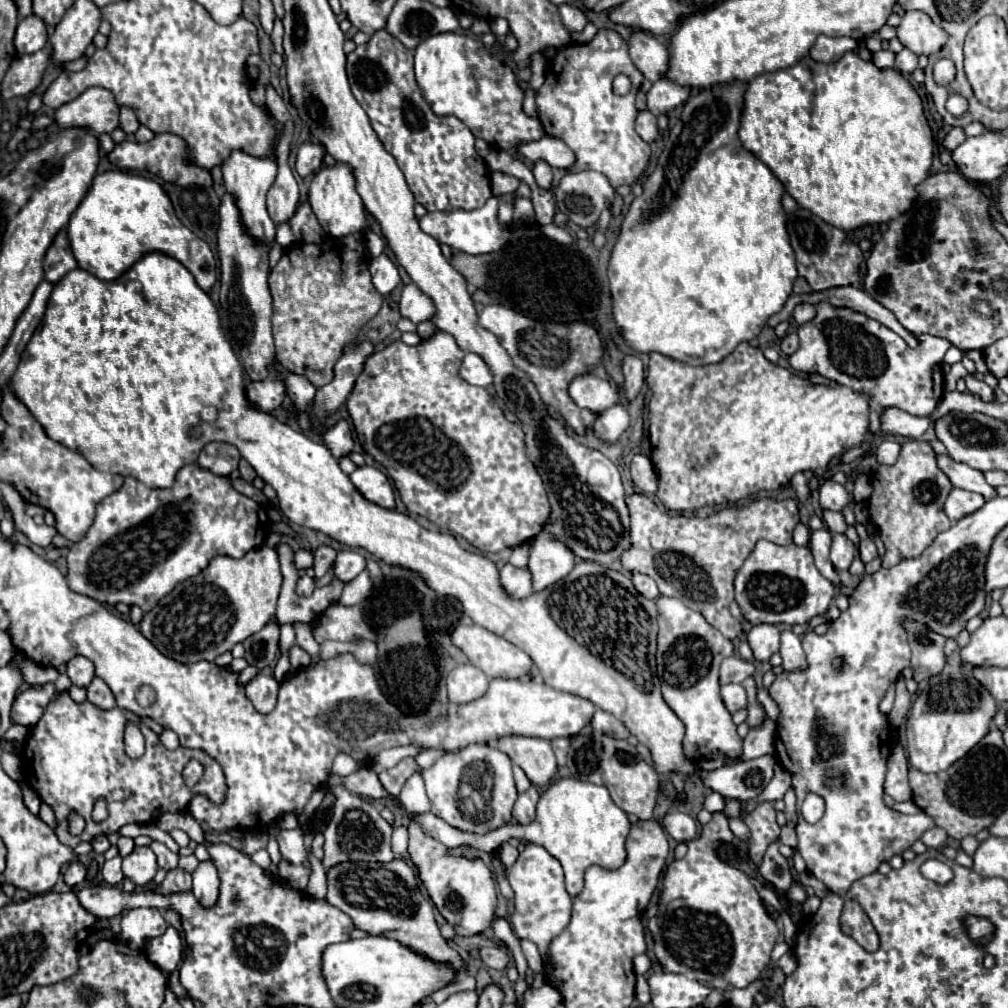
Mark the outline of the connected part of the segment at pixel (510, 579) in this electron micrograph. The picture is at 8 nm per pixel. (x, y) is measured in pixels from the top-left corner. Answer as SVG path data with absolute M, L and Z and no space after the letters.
M505 564L501 568L501 586L513 600L521 600L521 598L531 596L529 570L527 568L521 570L521 568L515 568L511 564Z

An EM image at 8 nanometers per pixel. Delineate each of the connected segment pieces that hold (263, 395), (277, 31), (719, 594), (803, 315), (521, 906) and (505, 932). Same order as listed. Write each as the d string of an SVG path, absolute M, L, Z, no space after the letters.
M281 380L273 382L249 382L247 384L247 402L261 410L261 412L271 412L281 406L285 398L285 386Z
M276 17L275 22L274 22L273 31L270 37L271 37L273 46L274 46L274 50L281 55L284 54L284 50L282 46L283 35L284 35L283 24L281 21L277 21L277 17Z
M643 494L629 496L627 506L631 512L631 542L633 542L633 546L631 546L631 550L627 550L621 556L621 564L629 572L641 572L641 574L651 576L657 582L659 592L663 596L679 598L691 610L701 612L703 618L729 640L735 640L743 630L741 622L737 618L733 618L729 612L729 604L733 602L735 570L741 568L741 562L751 554L755 542L761 538L777 542L781 546L791 544L793 542L791 540L793 528L799 522L799 512L797 512L795 500L775 502L771 498L759 498L759 500L753 500L745 508L725 508L709 518L695 518L695 516L691 516L691 518L689 516L671 516L669 518L665 512L661 512L655 506L653 500L645 498Z
M799 304L795 310L793 310L793 318L797 324L805 324L805 322L811 322L815 316L815 306L811 304Z
M527 844L527 848L519 854L517 862L509 868L509 884L515 892L513 896L513 914L509 916L513 930L519 938L527 938L539 946L541 956L547 956L549 942L561 934L561 930L569 924L571 918L571 896L565 890L563 868L559 860L555 860L545 848L537 844Z
M495 916L495 920L493 920L493 924L491 924L491 928L493 928L493 932L495 932L495 936L511 950L511 954L513 954L513 960L515 960L515 964L517 964L517 970L519 970L519 980L515 982L515 994L521 998L521 994L525 992L525 988L527 988L527 984L525 984L525 970L527 970L527 962L525 962L525 956L523 956L523 952L521 952L521 946L519 946L519 938L513 934L513 930L511 930L511 924L505 920L505 918L501 918L501 916Z

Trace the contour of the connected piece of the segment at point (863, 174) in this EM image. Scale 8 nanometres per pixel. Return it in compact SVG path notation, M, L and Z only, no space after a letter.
M847 52L843 58L831 64L817 64L809 56L797 62L795 66L761 74L755 80L747 84L745 96L743 96L743 112L741 112L741 126L739 126L739 140L745 150L753 152L761 162L765 162L771 172L785 184L785 190L795 198L795 202L801 208L811 210L817 214L821 220L829 222L831 226L837 226L841 230L853 230L863 224L879 224L879 222L889 222L901 214L901 210L909 208L909 202L917 198L917 192L913 184L919 184L927 178L931 160L933 160L933 134L931 128L923 116L923 106L921 98L913 90L913 86L897 72L897 70L879 70L873 62L861 60L855 52Z

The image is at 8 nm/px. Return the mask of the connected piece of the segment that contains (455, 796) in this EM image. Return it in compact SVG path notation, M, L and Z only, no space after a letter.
M473 744L459 754L441 756L429 770L421 770L421 774L431 802L431 812L449 826L463 832L487 834L511 822L517 790L511 774L511 760L501 750L491 748L489 744Z

